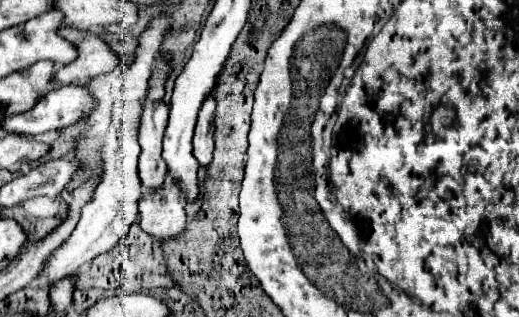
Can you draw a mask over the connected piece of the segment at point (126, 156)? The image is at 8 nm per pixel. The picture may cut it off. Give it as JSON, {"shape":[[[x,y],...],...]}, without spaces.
{"shape":[[[158,17],[150,23],[150,27],[142,33],[139,39],[138,50],[135,52],[135,59],[130,67],[124,71],[110,73],[110,91],[114,97],[114,117],[112,127],[108,129],[104,137],[104,175],[100,183],[94,189],[92,199],[82,207],[82,215],[78,219],[76,229],[72,231],[70,239],[62,243],[44,263],[44,269],[38,273],[38,279],[44,279],[50,283],[50,279],[62,279],[66,275],[72,275],[80,271],[82,267],[90,265],[98,255],[108,253],[114,249],[126,235],[130,225],[136,219],[138,213],[138,199],[142,197],[142,185],[138,181],[138,153],[140,145],[136,141],[138,125],[140,125],[140,101],[146,95],[148,79],[152,75],[152,65],[156,61],[158,45],[166,35],[168,21],[164,17]]]}

